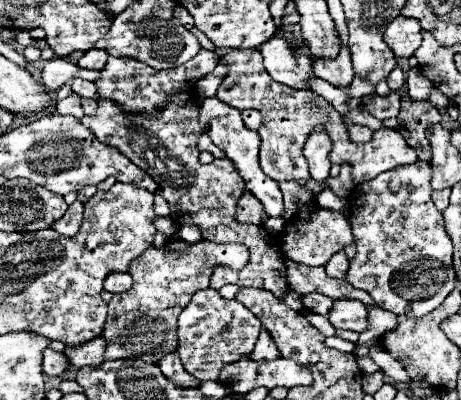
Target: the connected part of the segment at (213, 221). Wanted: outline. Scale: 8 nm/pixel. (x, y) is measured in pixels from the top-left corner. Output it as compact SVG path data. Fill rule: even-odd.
M189 90L175 92L171 104L165 104L155 116L127 116L111 100L97 100L97 110L93 116L83 116L81 122L91 128L91 132L103 142L119 148L133 164L153 176L161 186L163 198L171 204L171 218L175 222L193 222L203 230L203 238L209 242L237 242L249 248L249 262L245 268L235 272L233 268L215 268L210 278L210 287L219 290L223 284L253 286L273 292L277 298L287 290L285 266L279 256L279 248L267 240L267 230L255 224L243 224L235 220L237 196L245 192L245 184L239 170L231 160L213 160L203 166L197 158L197 140L201 136L199 126L199 106L193 102ZM175 120L175 122L165 122Z

